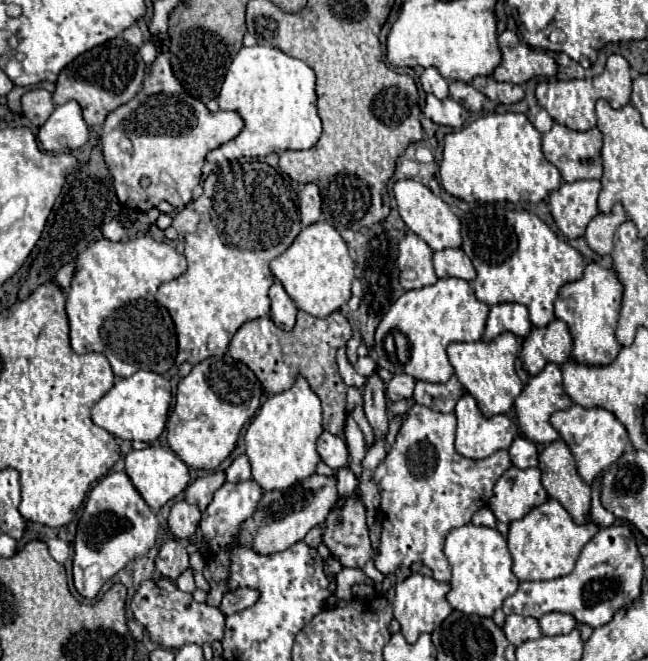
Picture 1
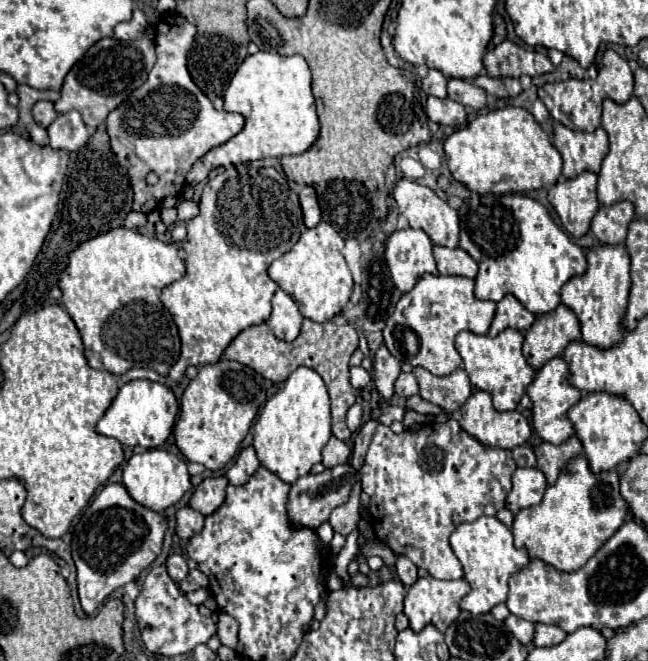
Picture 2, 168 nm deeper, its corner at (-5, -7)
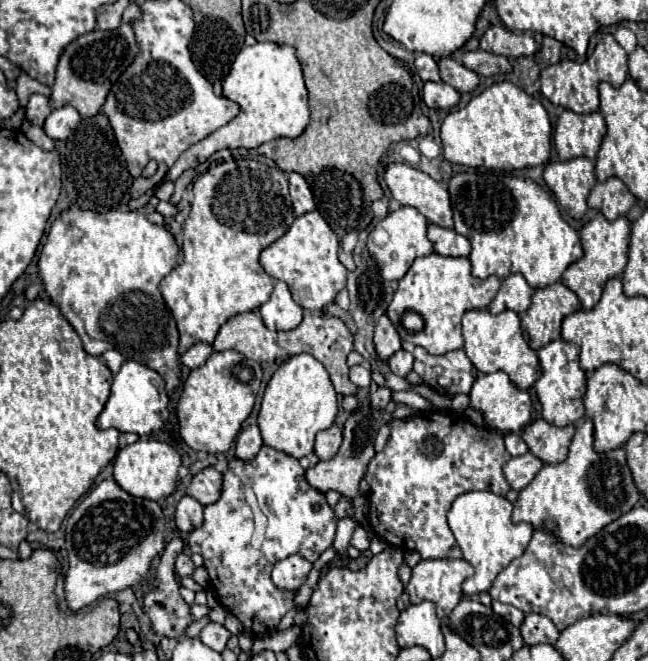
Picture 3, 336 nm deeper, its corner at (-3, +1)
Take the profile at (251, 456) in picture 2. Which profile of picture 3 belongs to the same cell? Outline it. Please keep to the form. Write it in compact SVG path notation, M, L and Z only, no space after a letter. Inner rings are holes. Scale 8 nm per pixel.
M247 426L239 436L237 436L237 444L235 444L235 458L237 460L251 460L259 448L263 446L261 434L257 426Z

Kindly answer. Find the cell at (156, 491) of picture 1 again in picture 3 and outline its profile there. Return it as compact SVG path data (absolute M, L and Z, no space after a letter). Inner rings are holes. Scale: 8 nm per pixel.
M139 440L119 450L115 458L115 480L131 496L147 498L147 500L161 500L161 498L171 496L177 490L179 466L181 466L179 452L167 442Z

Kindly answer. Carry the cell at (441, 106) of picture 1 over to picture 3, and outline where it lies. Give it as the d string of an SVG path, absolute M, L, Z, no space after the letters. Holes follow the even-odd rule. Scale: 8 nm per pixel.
M425 82L423 102L433 110L451 110L459 104L459 92L445 82Z

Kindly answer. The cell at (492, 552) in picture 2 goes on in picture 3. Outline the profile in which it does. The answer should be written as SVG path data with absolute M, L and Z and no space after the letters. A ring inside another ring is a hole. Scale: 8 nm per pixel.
M465 492L453 502L447 514L449 528L463 552L463 560L467 560L475 568L475 574L463 584L465 594L489 592L497 574L507 568L511 560L525 552L533 536L533 528L525 522L513 524L511 510L511 502L503 496L495 496L493 492Z

